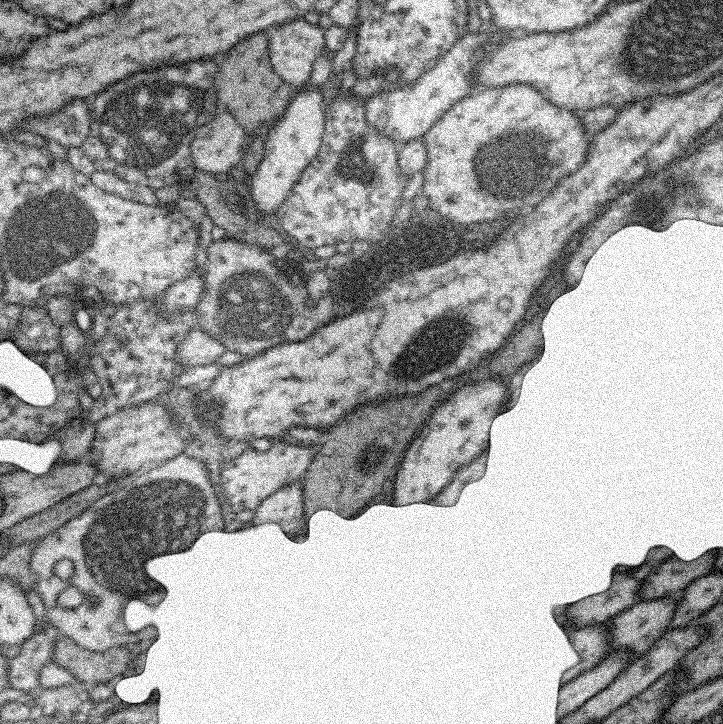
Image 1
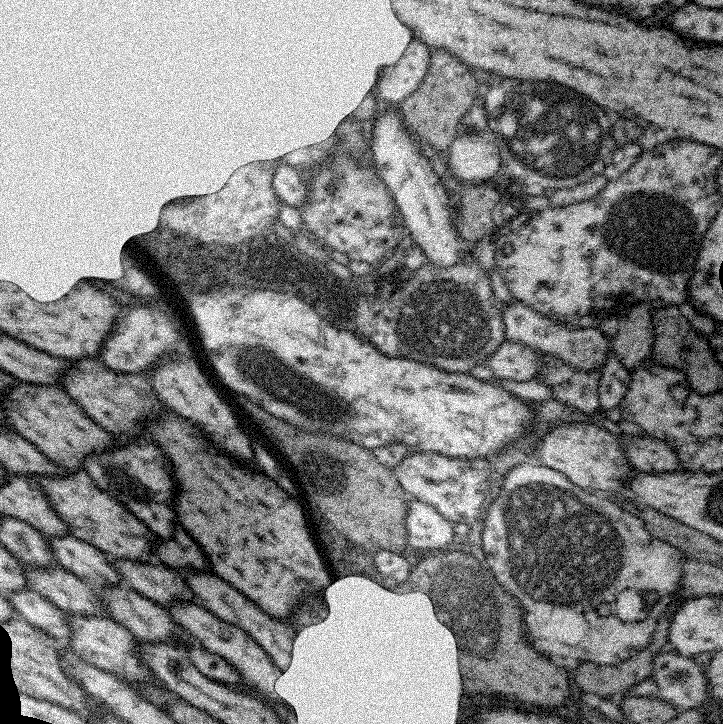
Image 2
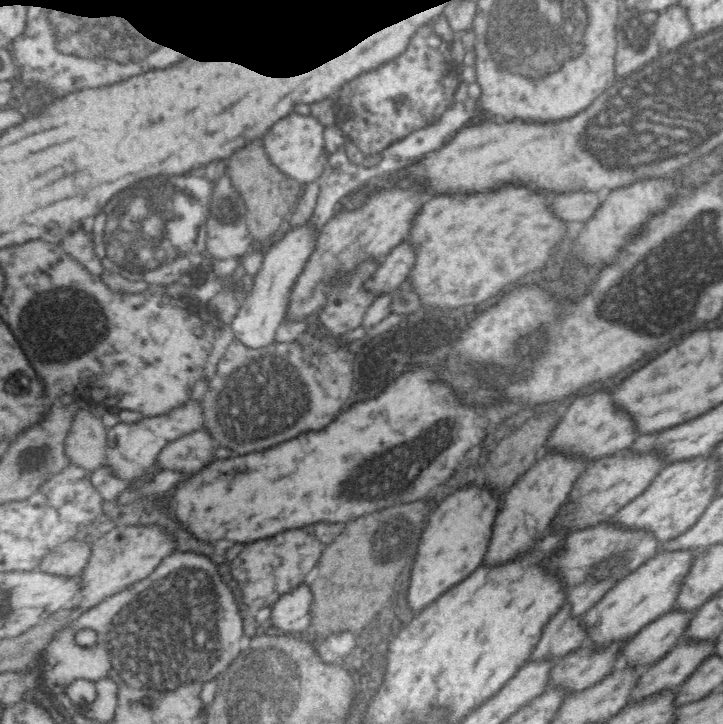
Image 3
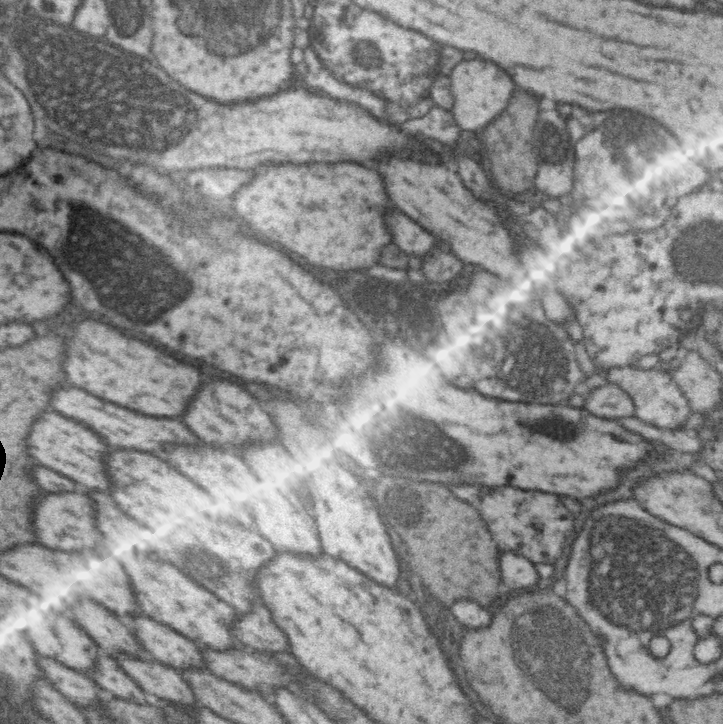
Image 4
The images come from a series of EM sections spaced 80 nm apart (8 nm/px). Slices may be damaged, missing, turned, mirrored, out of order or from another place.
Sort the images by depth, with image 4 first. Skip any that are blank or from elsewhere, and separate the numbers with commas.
4, 3, 2, 1

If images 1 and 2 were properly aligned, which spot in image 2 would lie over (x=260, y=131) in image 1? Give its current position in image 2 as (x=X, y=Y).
(x=434, y=141)

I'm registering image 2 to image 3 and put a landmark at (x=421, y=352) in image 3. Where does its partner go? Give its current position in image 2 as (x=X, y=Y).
(x=283, y=287)

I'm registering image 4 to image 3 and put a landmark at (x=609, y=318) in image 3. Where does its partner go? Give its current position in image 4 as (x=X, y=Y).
(x=184, y=295)

